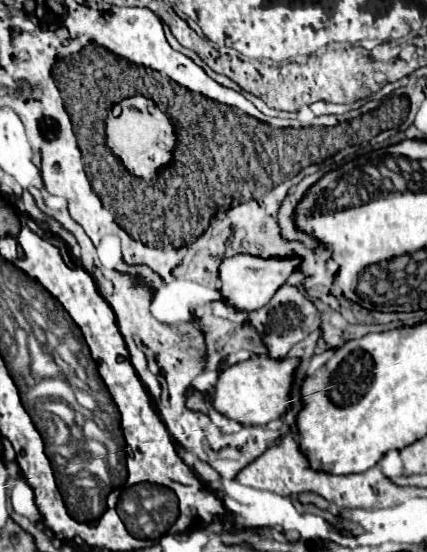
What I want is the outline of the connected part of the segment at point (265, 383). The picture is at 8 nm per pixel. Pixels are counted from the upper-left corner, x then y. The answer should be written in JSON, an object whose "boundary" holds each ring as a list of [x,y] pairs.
{"boundary":[[[247,359],[235,363],[219,373],[211,391],[211,403],[227,419],[243,425],[265,425],[289,409],[289,391],[297,363],[297,359]]]}

